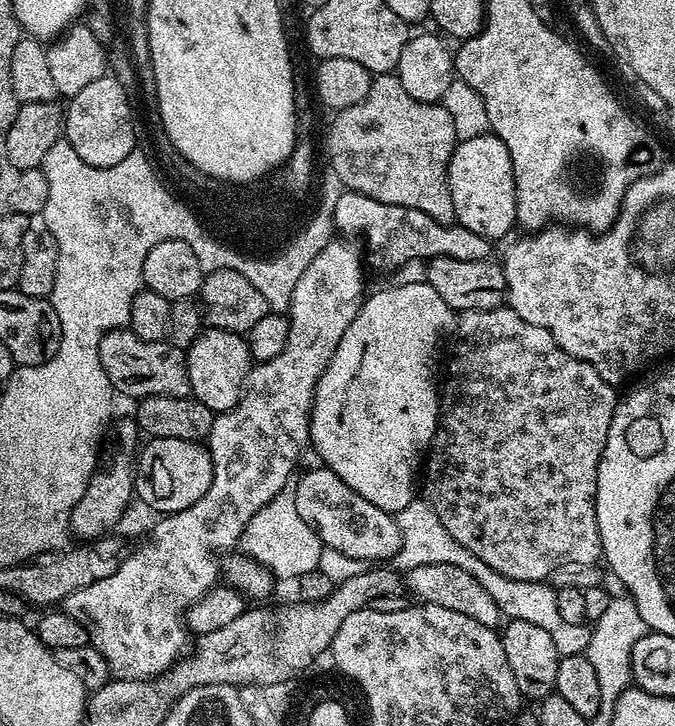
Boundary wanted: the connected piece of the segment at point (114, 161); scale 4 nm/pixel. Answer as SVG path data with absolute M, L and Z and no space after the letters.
M106 74L98 82L90 82L76 96L67 101L64 114L63 139L74 146L74 154L95 168L118 166L126 154L137 151L136 124L132 121L132 104L128 92L112 77Z

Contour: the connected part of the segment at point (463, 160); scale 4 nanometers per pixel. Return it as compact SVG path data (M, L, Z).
M491 134L459 141L448 163L450 198L454 198L456 220L466 230L496 242L516 224L516 183L510 154L500 139Z

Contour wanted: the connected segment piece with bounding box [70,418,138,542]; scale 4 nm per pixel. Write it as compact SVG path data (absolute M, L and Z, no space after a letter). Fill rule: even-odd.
M128 418L116 428L116 436L120 439L120 448L124 452L116 452L112 456L112 461L108 465L97 467L92 473L90 482L78 498L78 506L70 514L70 532L73 537L81 536L79 539L84 542L95 542L102 536L109 535L112 528L124 516L124 511L128 508L128 503L134 500L134 456L128 451L132 448L132 443L138 437L138 429L135 419Z

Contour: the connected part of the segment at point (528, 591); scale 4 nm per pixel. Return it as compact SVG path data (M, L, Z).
M456 542L456 546L450 546L450 564L462 566L462 570L466 570L466 574L474 574L474 578L478 578L478 582L482 582L482 587L490 594L490 598L494 598L494 602L498 602L501 613L508 620L534 622L534 626L546 630L546 634L550 634L550 639L554 642L560 657L587 653L592 633L591 627L587 623L575 624L561 618L558 614L556 588L551 583L542 580L506 578L502 574L498 574L498 570L490 570L490 566L486 566L486 562L482 562L482 558L470 554L470 550L466 550L466 546L462 546L462 542Z

